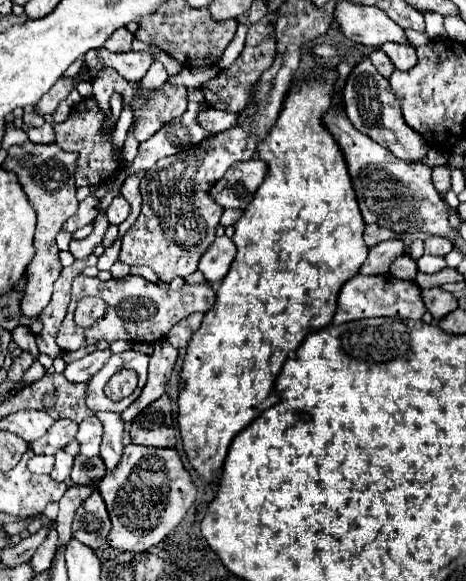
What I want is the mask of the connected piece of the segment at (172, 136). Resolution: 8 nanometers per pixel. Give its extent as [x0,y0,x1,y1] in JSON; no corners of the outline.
[127,88,213,174]

